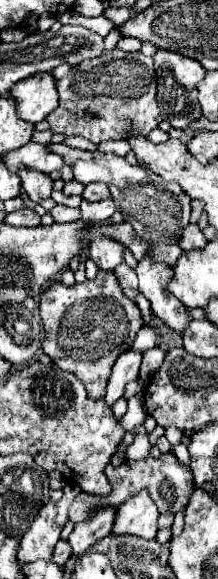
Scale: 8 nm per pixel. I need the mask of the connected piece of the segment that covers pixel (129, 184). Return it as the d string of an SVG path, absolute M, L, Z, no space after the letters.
M50 143L48 149L60 153L64 157L64 163L72 165L76 181L84 185L90 181L106 183L116 203L116 211L120 211L124 215L124 221L132 223L134 231L144 235L146 241L150 243L150 255L146 257L158 259L166 265L174 265L174 259L182 255L176 237L180 235L182 227L188 225L188 217L190 217L190 197L182 193L182 189L174 181L164 181L160 175L130 165L124 157L112 153L104 155L100 151L82 151L82 149L66 147L62 143Z

